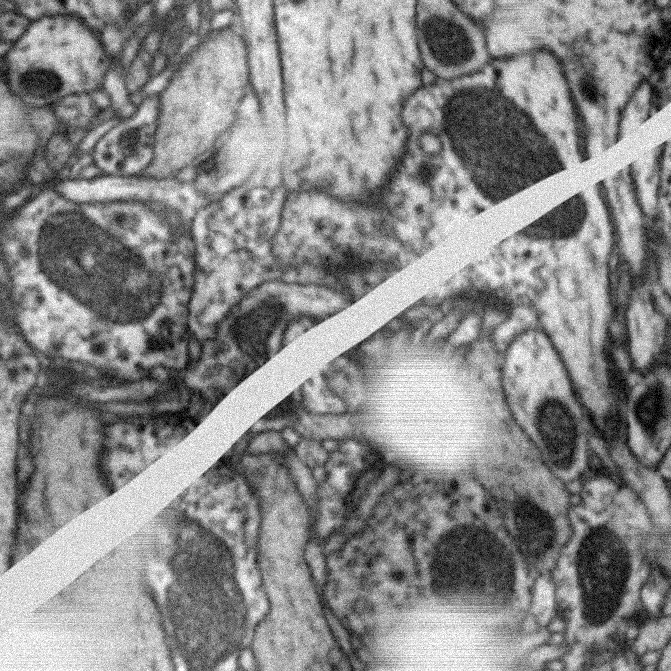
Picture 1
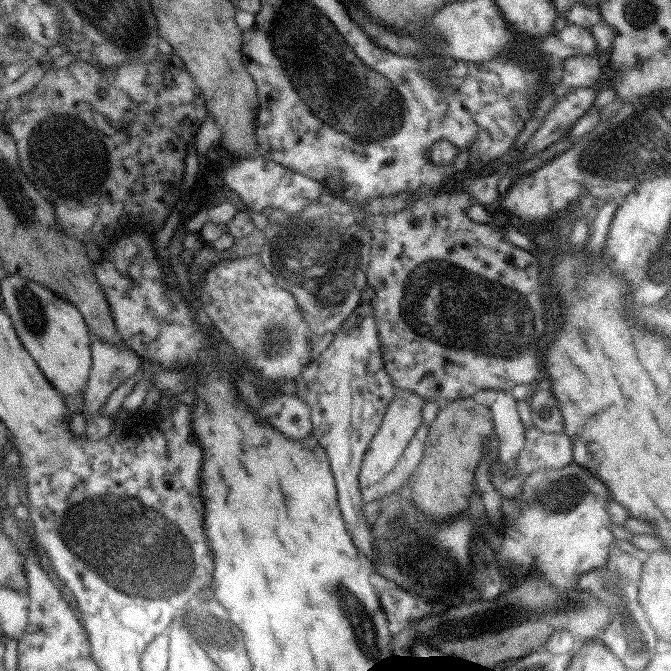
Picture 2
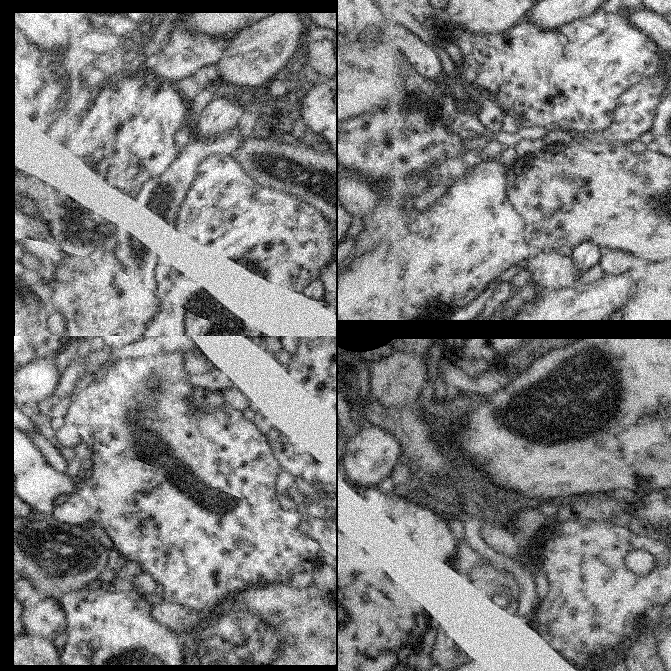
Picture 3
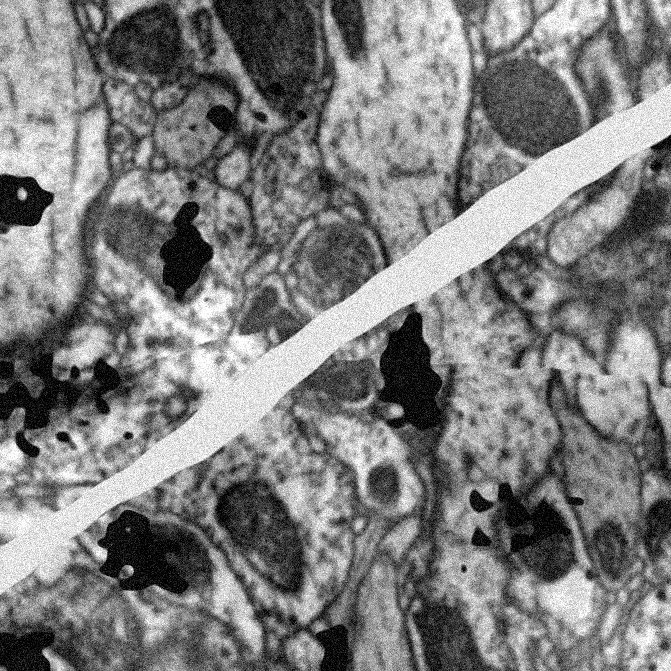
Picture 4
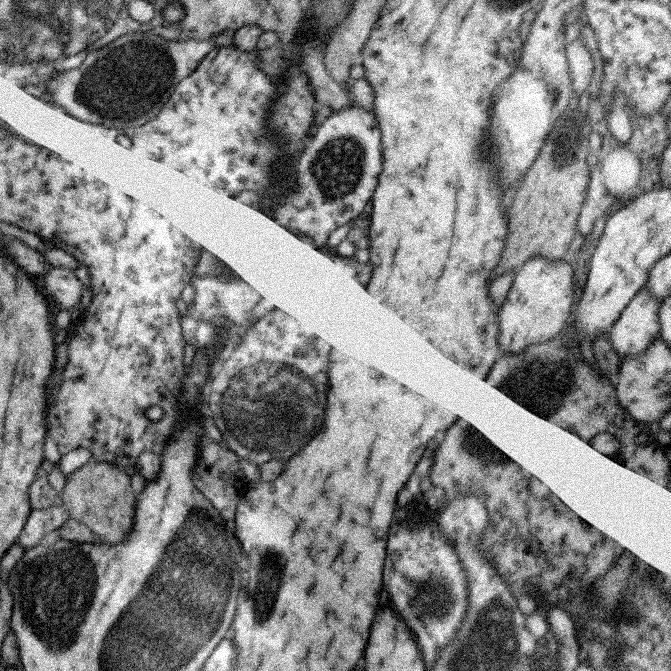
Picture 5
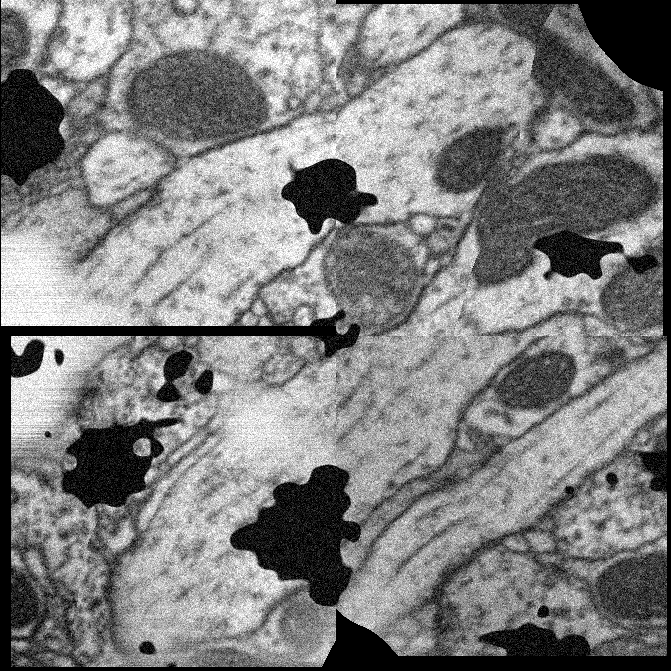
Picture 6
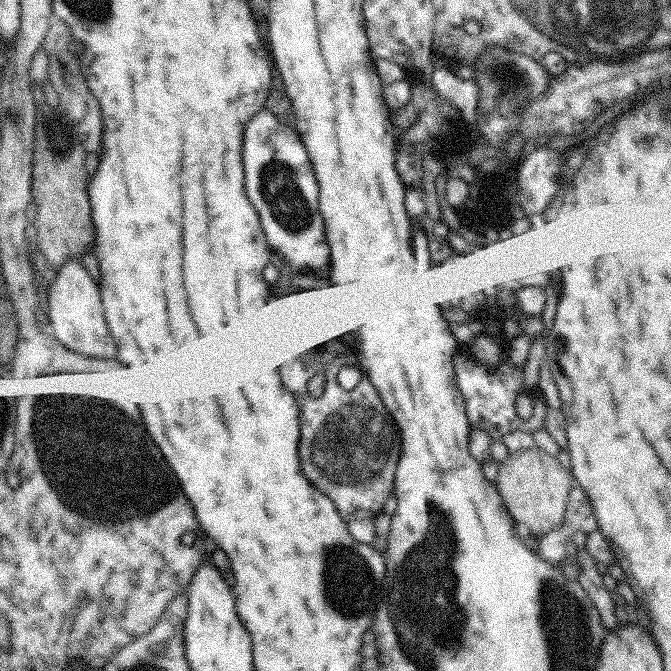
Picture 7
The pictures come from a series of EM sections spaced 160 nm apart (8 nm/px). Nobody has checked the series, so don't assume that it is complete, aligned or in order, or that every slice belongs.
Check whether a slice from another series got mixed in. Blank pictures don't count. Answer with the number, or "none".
3

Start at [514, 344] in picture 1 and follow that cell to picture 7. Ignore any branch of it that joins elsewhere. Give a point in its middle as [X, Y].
[76, 310]

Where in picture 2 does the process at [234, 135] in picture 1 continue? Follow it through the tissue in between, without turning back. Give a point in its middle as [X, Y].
[404, 419]

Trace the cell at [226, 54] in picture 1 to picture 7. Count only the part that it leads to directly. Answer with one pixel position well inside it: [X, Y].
[534, 486]

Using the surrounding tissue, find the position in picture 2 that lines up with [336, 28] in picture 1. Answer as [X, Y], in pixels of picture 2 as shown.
[312, 610]

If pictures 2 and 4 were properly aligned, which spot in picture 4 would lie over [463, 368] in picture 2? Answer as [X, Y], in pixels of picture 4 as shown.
[174, 191]

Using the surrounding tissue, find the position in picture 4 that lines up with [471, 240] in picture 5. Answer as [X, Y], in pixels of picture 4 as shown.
[531, 446]

